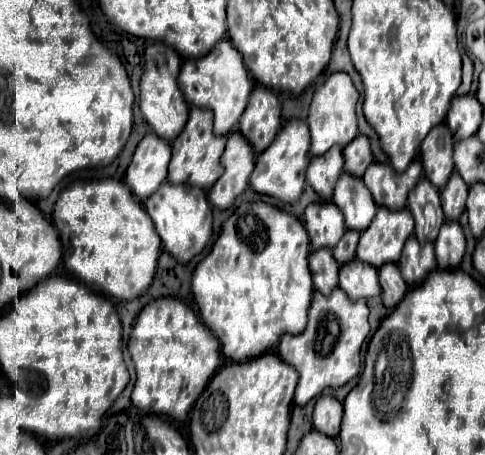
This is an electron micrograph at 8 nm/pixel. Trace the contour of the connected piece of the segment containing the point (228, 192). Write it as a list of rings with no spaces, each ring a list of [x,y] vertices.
[[[236,130],[228,134],[226,148],[220,160],[224,172],[206,192],[212,206],[216,206],[218,210],[226,210],[228,206],[232,206],[236,196],[242,194],[248,186],[248,178],[254,170],[254,160],[256,154],[252,154],[252,146],[248,146],[248,142],[244,142],[244,138],[236,134]]]

